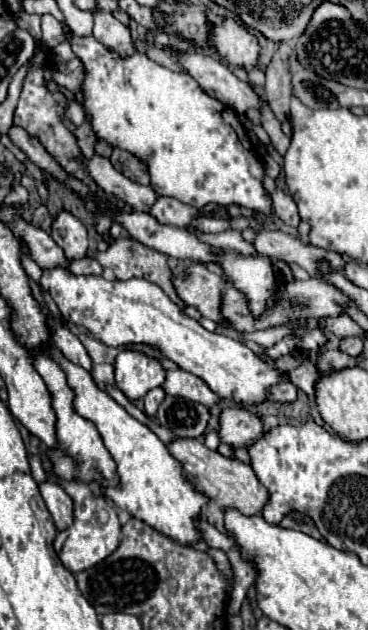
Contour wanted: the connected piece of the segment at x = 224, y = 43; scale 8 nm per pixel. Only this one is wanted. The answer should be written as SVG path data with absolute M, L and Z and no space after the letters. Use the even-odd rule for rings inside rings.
M234 19L220 21L212 27L212 47L220 55L222 61L252 69L256 67L256 57L260 51L260 45L254 35L250 35L244 27L240 27Z

